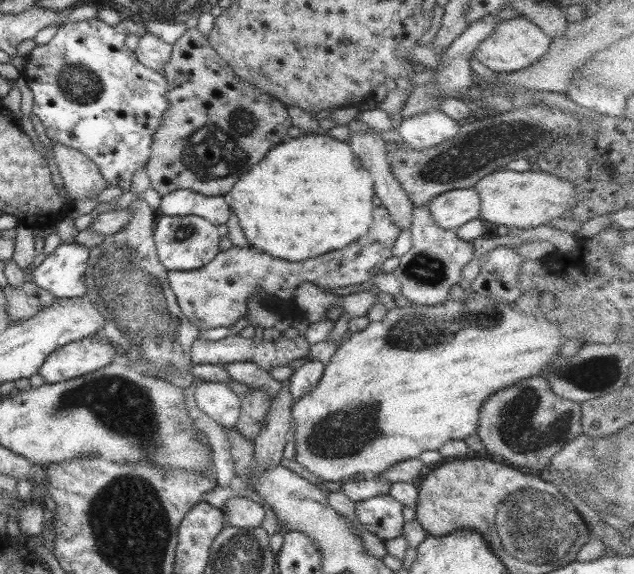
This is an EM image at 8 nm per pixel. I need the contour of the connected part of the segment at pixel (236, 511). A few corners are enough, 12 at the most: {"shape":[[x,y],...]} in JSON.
{"shape":[[247,497],[224,504],[227,525],[261,526],[266,509]]}

